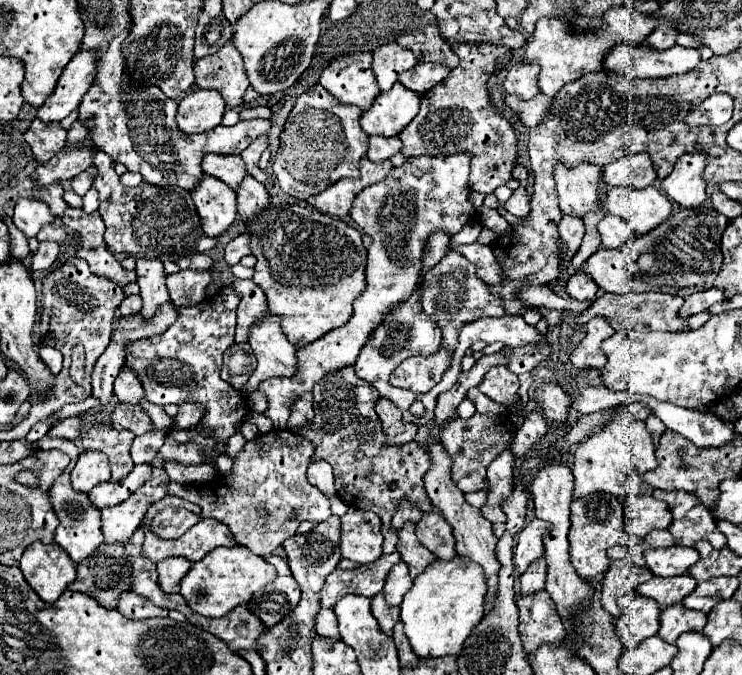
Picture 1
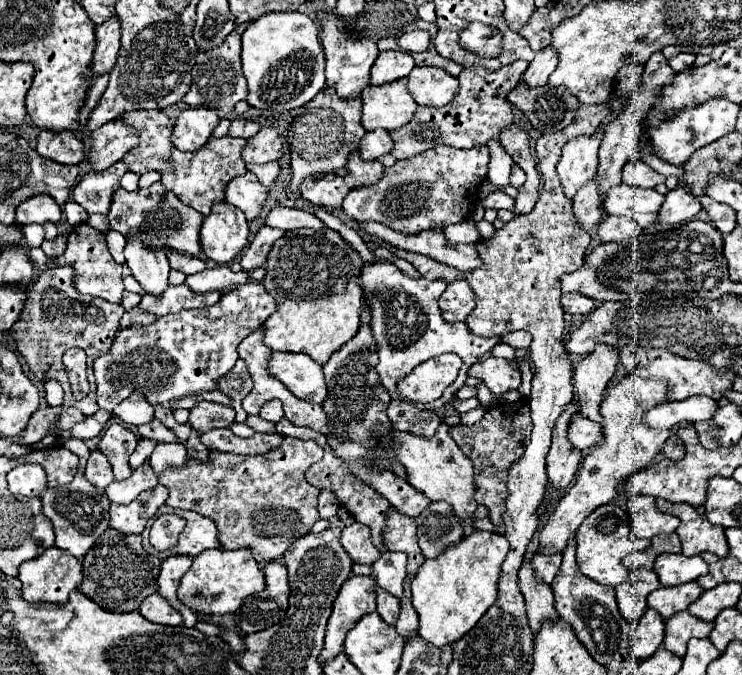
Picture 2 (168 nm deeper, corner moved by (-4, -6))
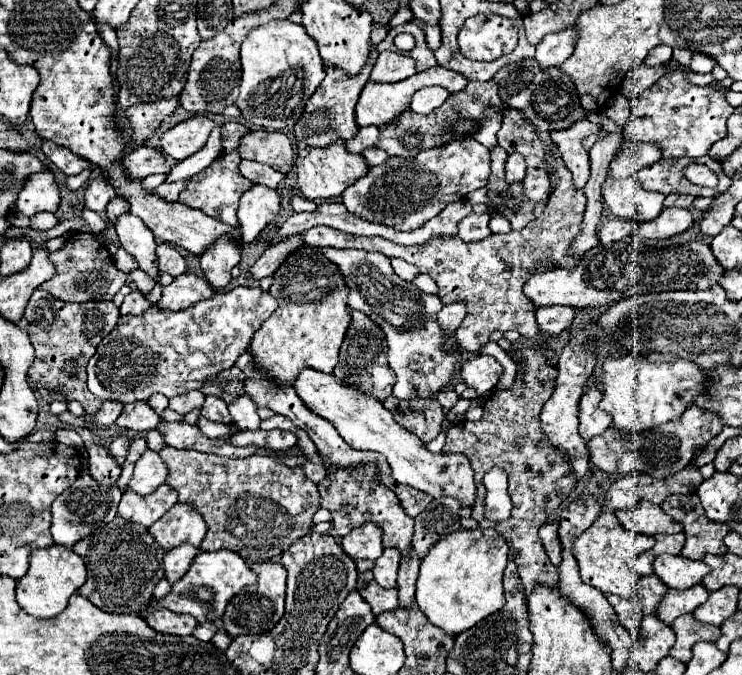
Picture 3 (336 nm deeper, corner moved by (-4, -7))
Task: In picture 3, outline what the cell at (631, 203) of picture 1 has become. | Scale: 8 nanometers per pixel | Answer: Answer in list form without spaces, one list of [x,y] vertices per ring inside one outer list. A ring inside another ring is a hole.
[[[635,173],[625,179],[607,177],[603,185],[603,199],[613,215],[643,223],[655,219],[663,211],[665,195],[643,189]]]

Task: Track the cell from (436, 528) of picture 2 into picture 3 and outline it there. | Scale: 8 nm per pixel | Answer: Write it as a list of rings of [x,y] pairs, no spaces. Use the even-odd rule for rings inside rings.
[[[439,497],[423,509],[415,517],[415,535],[413,535],[413,549],[423,559],[427,551],[451,531],[457,531],[459,525],[459,499],[455,497]]]

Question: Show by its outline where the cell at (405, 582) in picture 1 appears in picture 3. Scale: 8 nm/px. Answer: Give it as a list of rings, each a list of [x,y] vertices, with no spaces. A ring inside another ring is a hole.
[[[387,547],[387,549],[383,551],[383,555],[375,561],[373,575],[375,575],[375,581],[377,581],[381,587],[395,587],[399,561],[401,561],[401,553],[395,551],[395,549],[391,549],[391,547]]]

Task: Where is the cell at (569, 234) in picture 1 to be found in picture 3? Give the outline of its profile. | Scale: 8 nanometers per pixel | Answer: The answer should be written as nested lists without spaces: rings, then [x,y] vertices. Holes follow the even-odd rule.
[[[627,143],[625,149],[609,163],[611,177],[627,177],[653,165],[661,159],[661,147],[657,143]]]

